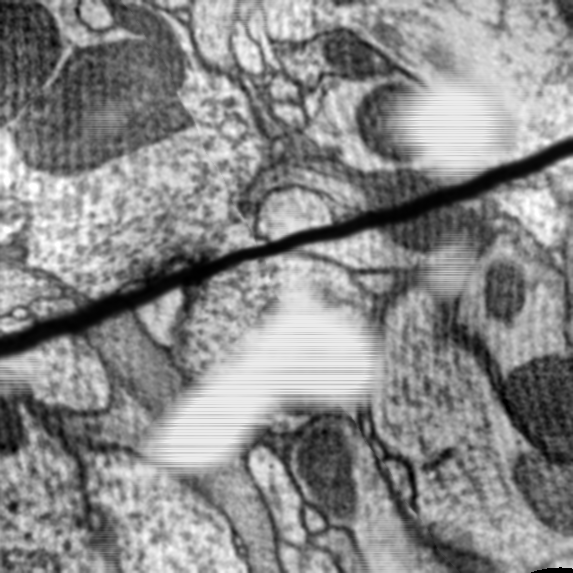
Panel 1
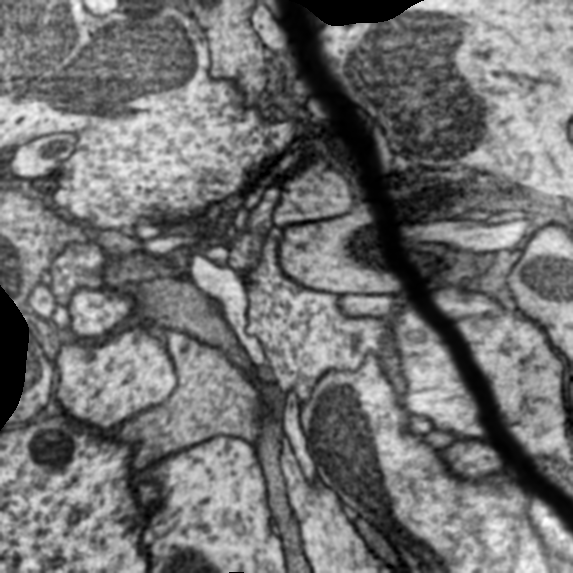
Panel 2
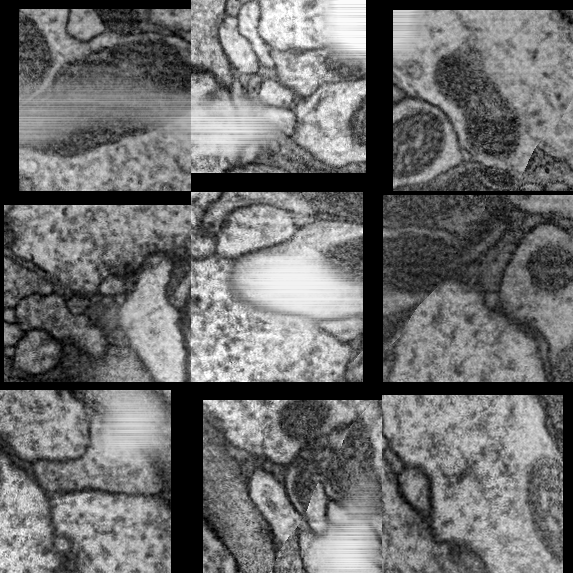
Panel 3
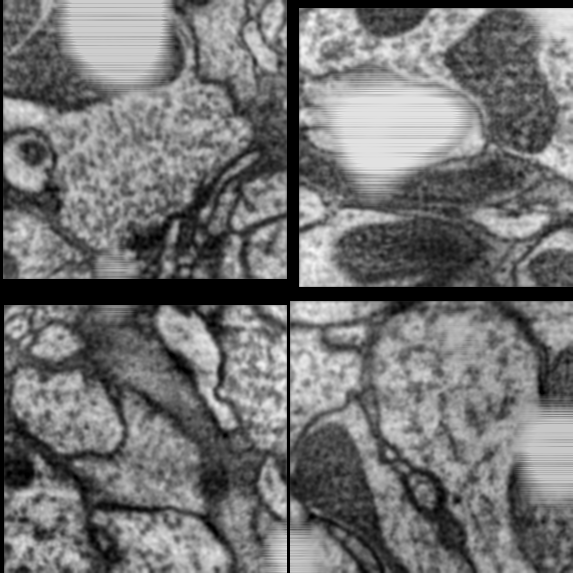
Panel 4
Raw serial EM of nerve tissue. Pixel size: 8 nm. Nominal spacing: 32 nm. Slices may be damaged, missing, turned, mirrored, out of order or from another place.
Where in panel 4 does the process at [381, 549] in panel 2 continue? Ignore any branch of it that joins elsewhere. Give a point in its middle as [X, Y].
[368, 562]

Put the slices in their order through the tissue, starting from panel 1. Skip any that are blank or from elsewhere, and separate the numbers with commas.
1, 3, 4, 2

